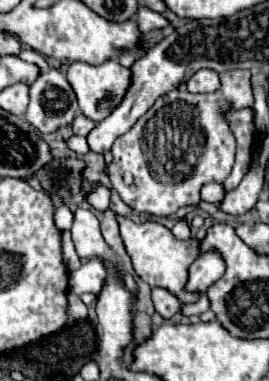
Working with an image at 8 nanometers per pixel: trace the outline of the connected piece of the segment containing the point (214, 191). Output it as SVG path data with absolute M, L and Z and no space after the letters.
M211 182L207 186L201 186L201 200L203 202L211 202L211 204L219 204L225 196L225 190L219 182Z

